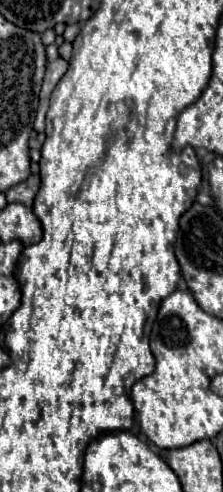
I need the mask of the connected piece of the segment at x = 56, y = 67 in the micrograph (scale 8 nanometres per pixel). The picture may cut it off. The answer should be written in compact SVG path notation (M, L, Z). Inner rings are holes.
M62 57L50 61L48 67L46 67L46 75L44 75L44 81L42 81L42 91L40 91L40 105L38 105L36 119L34 119L34 129L36 129L38 133L44 131L44 115L46 115L46 111L48 111L50 93L52 93L52 89L56 87L56 83L60 81L60 77L64 75L66 69L68 69L68 61L64 61Z

